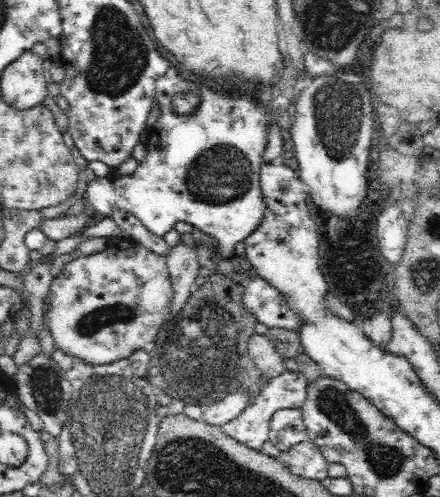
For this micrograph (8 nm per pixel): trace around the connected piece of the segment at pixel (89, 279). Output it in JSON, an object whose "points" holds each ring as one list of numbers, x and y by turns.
{"points":[[125,245,111,252,110,248,96,254,80,255,54,277,45,308,54,346,68,356,75,356,91,364,108,364,134,355,150,342,155,342,162,324,170,317,172,282,165,255,151,252,144,246]]}

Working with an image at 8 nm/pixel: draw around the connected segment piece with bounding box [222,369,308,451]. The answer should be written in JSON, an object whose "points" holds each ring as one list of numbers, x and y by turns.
{"points":[[284,370,274,378,270,378,262,386,259,394,234,420,227,422,222,426,224,433,238,439,238,442,246,445,248,448,260,451,262,444,269,440,269,422,272,415,281,408,300,409,307,397,308,380,304,373,298,371]]}

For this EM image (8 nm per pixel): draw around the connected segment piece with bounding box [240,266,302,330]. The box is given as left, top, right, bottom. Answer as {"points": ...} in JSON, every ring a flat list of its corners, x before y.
{"points":[[250,266,250,274,244,276,242,284,244,306,256,316,257,321,268,328,300,328,298,313,290,309,284,293,274,289,268,282,260,279,257,271]]}

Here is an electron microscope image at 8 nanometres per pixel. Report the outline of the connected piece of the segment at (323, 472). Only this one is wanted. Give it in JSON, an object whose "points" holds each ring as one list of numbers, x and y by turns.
{"points":[[310,440,281,452,280,460,287,469,296,476,323,481,328,476,328,463,322,451]]}

